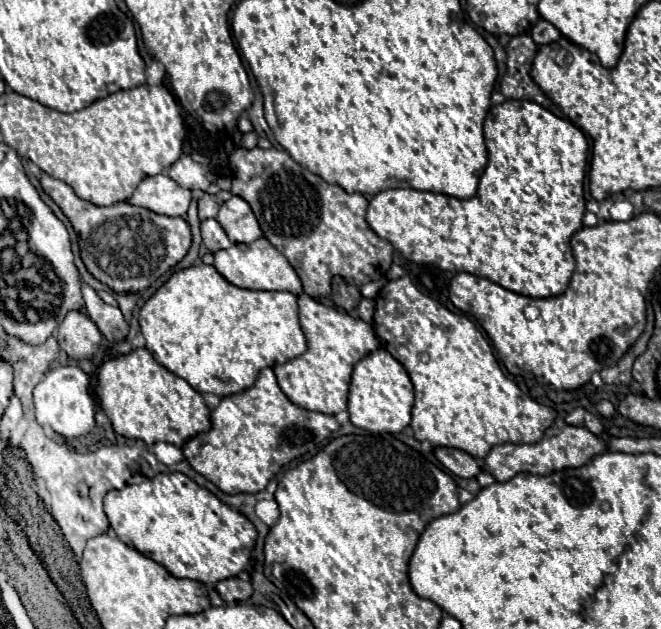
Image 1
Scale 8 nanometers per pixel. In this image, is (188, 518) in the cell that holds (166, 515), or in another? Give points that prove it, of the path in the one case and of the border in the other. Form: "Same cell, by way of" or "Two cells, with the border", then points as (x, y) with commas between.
Same cell, by way of (170, 519)

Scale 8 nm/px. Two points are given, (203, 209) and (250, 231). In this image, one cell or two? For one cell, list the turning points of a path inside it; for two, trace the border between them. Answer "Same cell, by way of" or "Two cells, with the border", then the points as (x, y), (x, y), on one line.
Two cells, with the border (216, 218), (218, 216), (220, 207), (226, 201), (229, 201), (229, 198), (232, 198), (233, 196)

